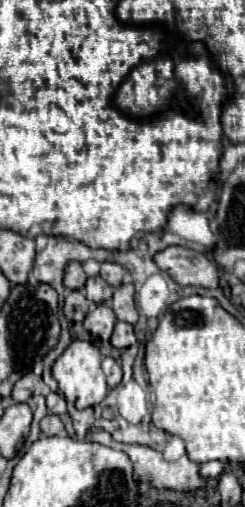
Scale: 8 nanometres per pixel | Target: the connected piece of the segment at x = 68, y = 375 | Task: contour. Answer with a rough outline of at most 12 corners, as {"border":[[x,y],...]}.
{"border":[[73,341],[53,377],[77,409],[99,405],[109,391],[101,353]]}

